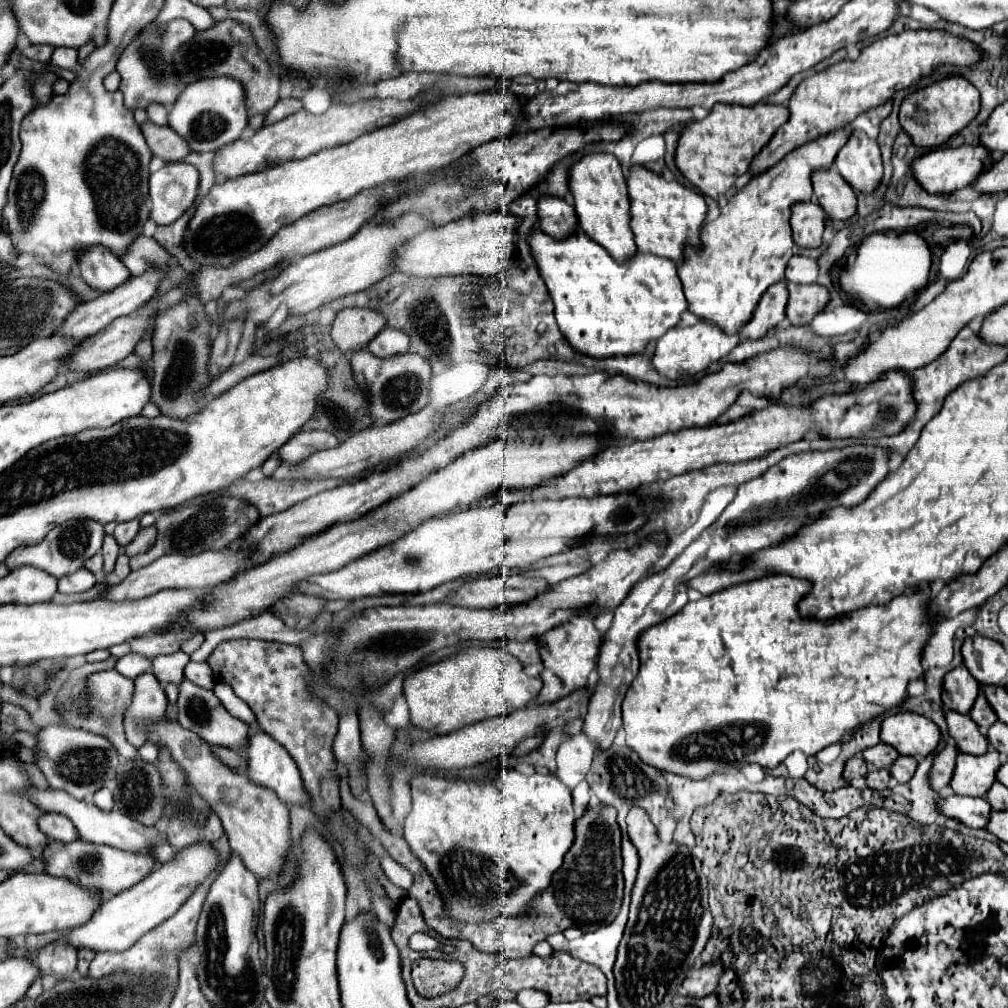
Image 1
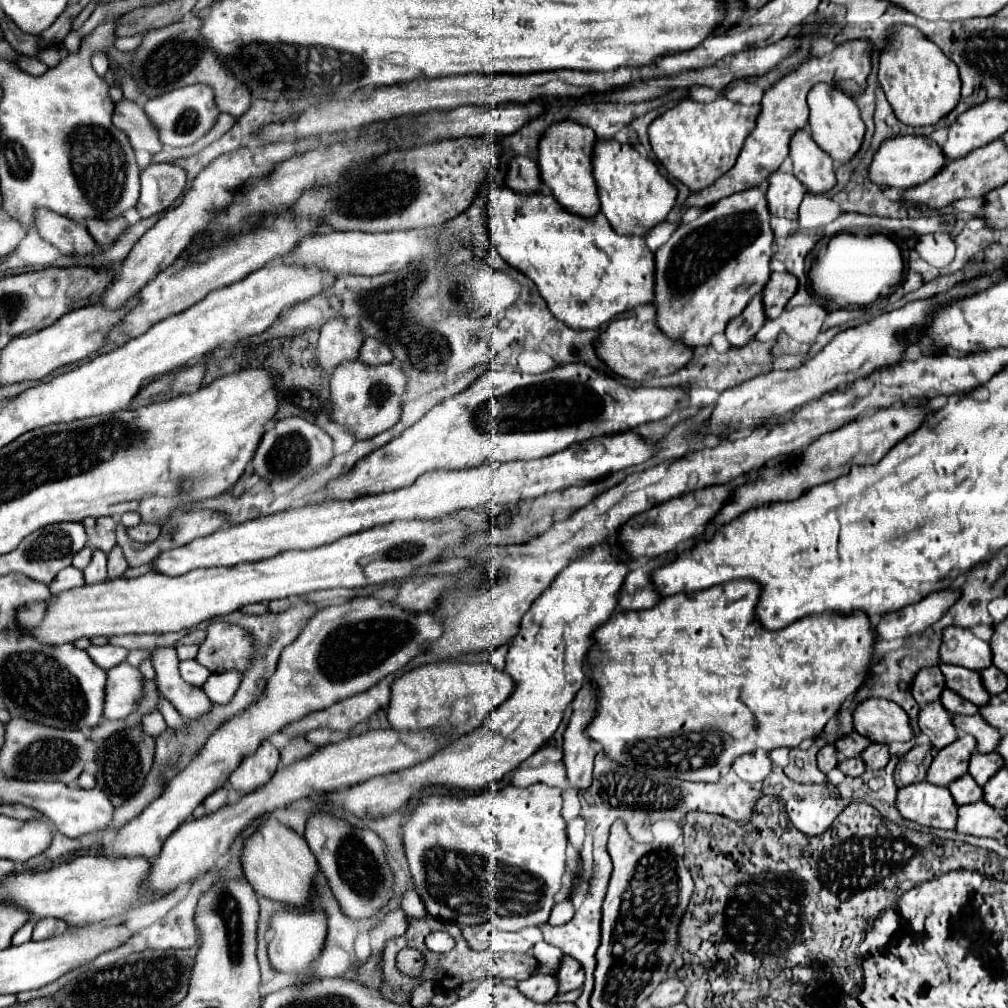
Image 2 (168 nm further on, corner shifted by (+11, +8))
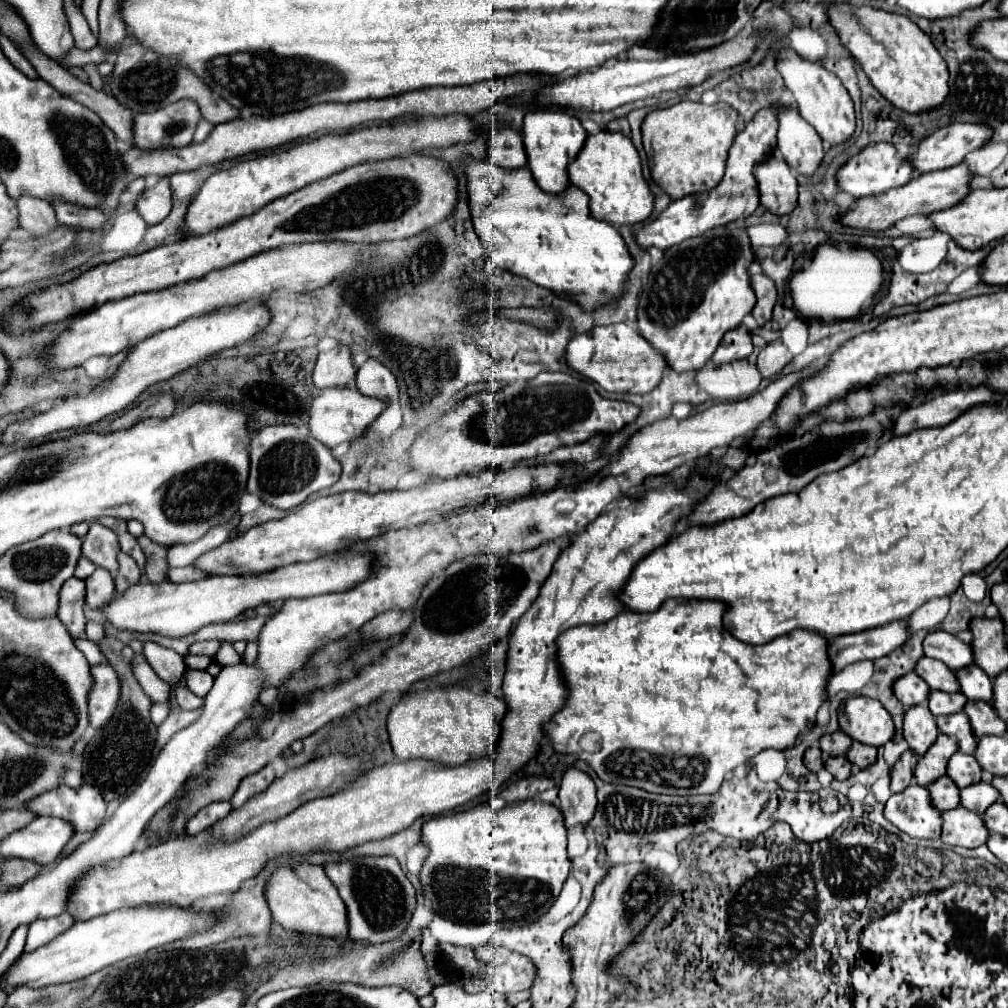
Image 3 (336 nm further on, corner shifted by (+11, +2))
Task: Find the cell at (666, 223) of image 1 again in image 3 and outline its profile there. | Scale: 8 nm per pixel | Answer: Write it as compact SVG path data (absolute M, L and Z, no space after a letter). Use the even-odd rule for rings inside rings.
M602 129L594 135L588 135L584 147L568 165L568 179L590 197L590 211L600 221L610 221L612 225L634 225L642 223L652 213L654 195L642 177L638 151L630 137L622 133Z

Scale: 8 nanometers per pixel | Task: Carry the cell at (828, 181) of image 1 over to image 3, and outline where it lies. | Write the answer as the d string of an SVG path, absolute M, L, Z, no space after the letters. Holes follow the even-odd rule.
M784 105L778 109L778 151L786 159L786 163L802 175L812 175L822 157L822 139L814 131L814 127L804 121L796 107Z

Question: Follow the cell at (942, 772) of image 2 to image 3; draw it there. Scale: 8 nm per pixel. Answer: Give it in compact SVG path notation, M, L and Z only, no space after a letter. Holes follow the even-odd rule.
M940 733L936 743L918 759L914 767L916 783L926 787L930 785L930 781L934 781L934 777L942 777L946 771L946 761L954 751L958 751L958 745L954 745L954 737L946 737Z

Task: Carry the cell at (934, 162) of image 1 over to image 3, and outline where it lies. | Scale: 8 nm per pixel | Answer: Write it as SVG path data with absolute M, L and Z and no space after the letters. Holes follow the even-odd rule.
M872 143L864 147L858 155L850 157L836 173L836 185L840 191L852 195L852 197L868 197L878 195L888 189L896 189L906 185L906 181L912 179L912 169L906 165L906 159L900 159L896 155L896 149L892 143Z

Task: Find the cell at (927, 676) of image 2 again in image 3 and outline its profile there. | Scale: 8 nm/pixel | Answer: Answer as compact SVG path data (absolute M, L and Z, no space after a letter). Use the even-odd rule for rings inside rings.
M906 673L904 677L894 681L892 691L894 691L896 699L908 709L912 705L926 703L926 693L930 691L930 687L916 673Z

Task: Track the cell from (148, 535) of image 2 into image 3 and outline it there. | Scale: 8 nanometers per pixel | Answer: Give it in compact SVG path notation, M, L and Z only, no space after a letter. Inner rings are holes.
M146 535L138 537L138 543L146 555L146 567L144 567L144 573L148 577L150 583L164 583L168 581L168 561L166 561L166 547L150 541Z

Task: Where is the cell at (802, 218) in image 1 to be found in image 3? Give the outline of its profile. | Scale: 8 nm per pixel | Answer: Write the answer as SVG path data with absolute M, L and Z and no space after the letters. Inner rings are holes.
M768 155L754 167L760 203L774 215L788 215L796 207L798 183L780 155Z

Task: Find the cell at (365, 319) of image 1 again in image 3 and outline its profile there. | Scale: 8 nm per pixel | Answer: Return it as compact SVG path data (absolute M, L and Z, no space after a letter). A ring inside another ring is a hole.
M338 345L336 349L318 357L312 381L318 389L326 387L354 387L356 369L350 359L350 349Z

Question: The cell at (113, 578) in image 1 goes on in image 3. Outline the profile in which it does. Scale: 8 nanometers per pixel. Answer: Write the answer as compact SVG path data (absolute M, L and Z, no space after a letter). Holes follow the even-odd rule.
M120 553L118 555L118 563L120 563L120 569L118 569L118 575L116 575L116 591L118 593L124 593L128 587L140 583L140 577L142 577L142 569L136 565L136 561L126 555L126 553Z

